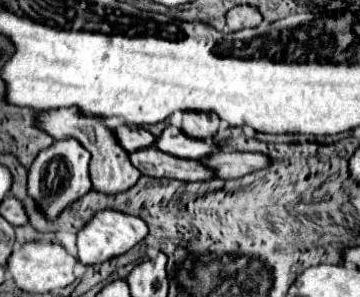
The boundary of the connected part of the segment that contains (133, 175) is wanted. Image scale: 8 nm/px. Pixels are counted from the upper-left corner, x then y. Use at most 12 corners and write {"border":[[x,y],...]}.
{"border":[[72,108],[38,116],[52,138],[76,138],[90,154],[98,192],[134,186],[140,172],[106,118]]}

